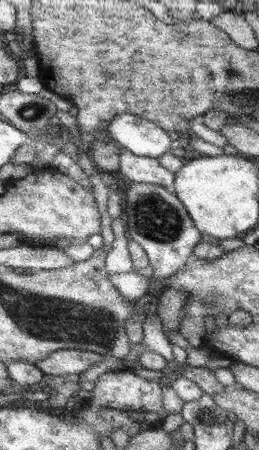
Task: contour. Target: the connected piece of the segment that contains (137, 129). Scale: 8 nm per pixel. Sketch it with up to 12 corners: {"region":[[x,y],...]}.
{"region":[[133,113],[116,117],[109,138],[151,159],[171,150],[173,138]]}

